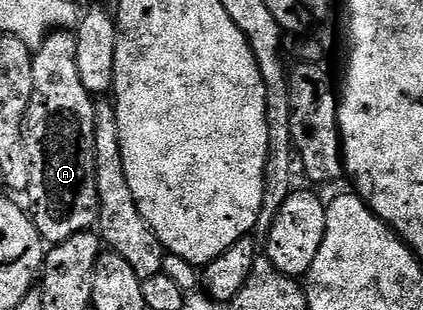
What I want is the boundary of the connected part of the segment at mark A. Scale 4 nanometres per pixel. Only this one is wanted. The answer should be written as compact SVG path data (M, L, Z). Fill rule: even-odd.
M55 31L41 45L37 46L34 53L34 62L32 63L34 90L32 91L32 99L28 103L26 122L22 124L22 139L26 142L26 154L30 164L30 187L28 190L30 205L28 204L28 212L30 218L34 221L34 226L38 228L39 235L47 243L57 243L64 239L72 239L72 235L91 232L98 225L96 155L94 154L94 111L96 101L91 93L86 91L83 84L80 83L79 68L76 67L76 51L77 39L75 34L70 31Z

